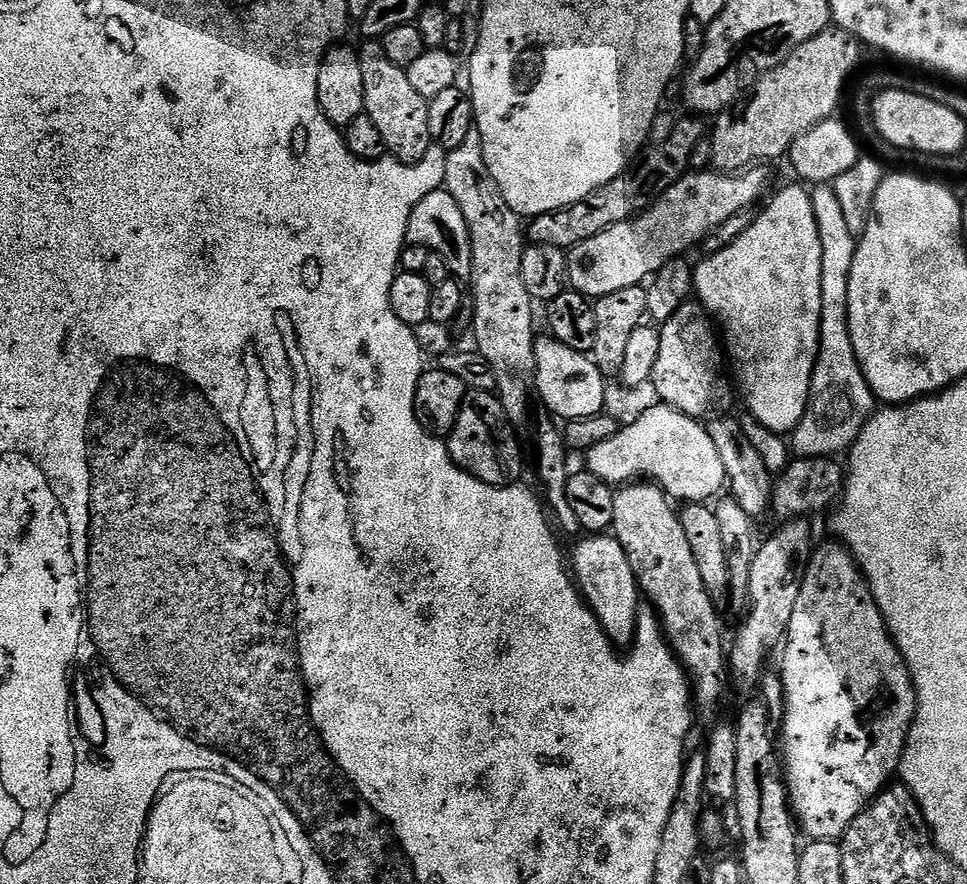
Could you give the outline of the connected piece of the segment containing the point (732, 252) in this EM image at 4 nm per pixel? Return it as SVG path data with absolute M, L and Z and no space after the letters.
M796 184L782 189L726 250L705 255L705 260L694 268L695 299L722 333L731 371L736 371L739 395L744 395L748 407L747 415L758 418L766 430L781 434L792 434L802 422L820 350L822 242L818 238L811 191Z

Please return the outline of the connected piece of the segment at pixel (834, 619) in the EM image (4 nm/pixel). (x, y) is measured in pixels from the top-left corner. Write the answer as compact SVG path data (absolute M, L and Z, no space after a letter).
M839 542L824 544L813 551L812 557L802 578L802 590L798 590L798 602L794 602L794 614L790 617L790 626L786 643L783 645L784 665L778 669L778 675L784 682L784 752L782 748L782 764L786 769L786 785L791 811L798 821L799 827L812 840L839 841L844 832L854 822L854 818L868 807L870 801L889 783L888 775L895 773L900 767L900 757L904 755L904 745L908 743L908 731L912 729L912 719L916 717L916 688L912 684L912 676L904 665L902 654L896 649L884 616L876 605L876 599L868 589L868 582L860 570L855 556Z

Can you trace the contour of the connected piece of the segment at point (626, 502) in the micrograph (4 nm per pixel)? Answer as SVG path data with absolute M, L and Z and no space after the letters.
M633 482L617 487L615 494L614 522L611 531L630 560L640 592L660 618L664 635L690 681L695 707L699 711L701 708L702 711L708 712L711 708L719 706L720 695L724 692L724 676L726 680L730 672L729 665L726 663L724 628L720 625L719 614L716 613L719 612L718 605L712 601L710 594L706 594L706 586L702 586L702 574L698 574L698 566L694 562L690 542L686 542L682 522L668 493L651 482Z

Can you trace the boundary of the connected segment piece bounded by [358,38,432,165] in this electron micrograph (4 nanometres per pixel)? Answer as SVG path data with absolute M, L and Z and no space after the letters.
M368 38L363 43L364 45L359 45L358 51L362 62L362 90L364 91L365 113L370 118L370 122L374 122L374 126L378 126L379 132L382 133L382 142L386 142L388 152L395 159L402 161L403 164L414 165L422 158L426 158L426 150L430 150L432 145L428 101L422 98L422 94L418 94L418 90L414 90L407 71L394 66L394 62L390 62L390 58L386 58L386 50L380 45L379 39Z

